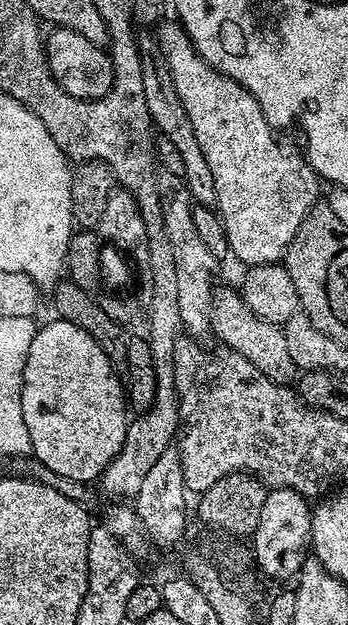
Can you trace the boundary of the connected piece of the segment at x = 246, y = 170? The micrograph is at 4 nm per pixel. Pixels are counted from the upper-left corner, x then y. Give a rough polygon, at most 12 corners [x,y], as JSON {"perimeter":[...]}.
{"perimeter":[[154,41],[213,172],[231,256],[277,264],[317,200],[303,156],[196,54]]}

